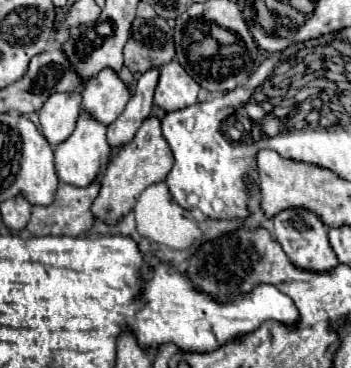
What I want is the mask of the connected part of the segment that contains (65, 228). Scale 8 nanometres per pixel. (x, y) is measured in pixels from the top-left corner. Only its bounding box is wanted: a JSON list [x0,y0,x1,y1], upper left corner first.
[25,175,101,237]

